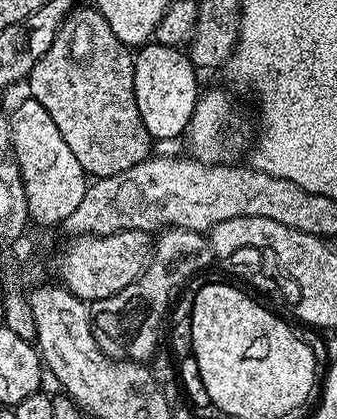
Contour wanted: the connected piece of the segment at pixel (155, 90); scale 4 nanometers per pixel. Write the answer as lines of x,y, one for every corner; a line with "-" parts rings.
149,41
135,52
134,58
134,101
142,117
142,125
151,133
153,140
179,140
188,130
188,122
202,94
196,84
198,69
187,54
178,47

